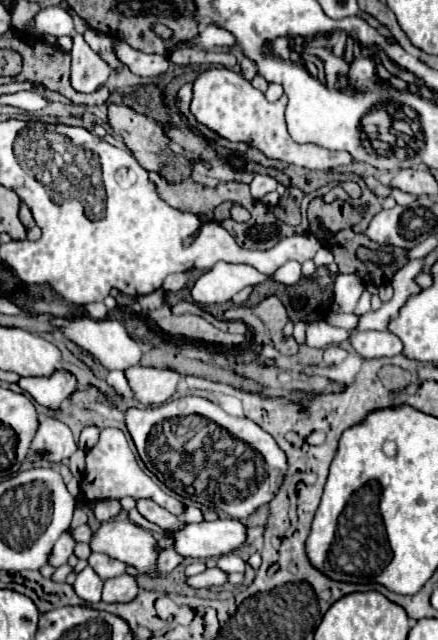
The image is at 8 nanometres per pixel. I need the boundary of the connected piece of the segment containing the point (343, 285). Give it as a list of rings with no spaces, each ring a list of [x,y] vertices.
[[[336,274],[334,276],[333,300],[340,305],[342,312],[352,312],[362,292],[364,292],[364,282],[360,276],[356,274],[348,274],[348,276]]]

